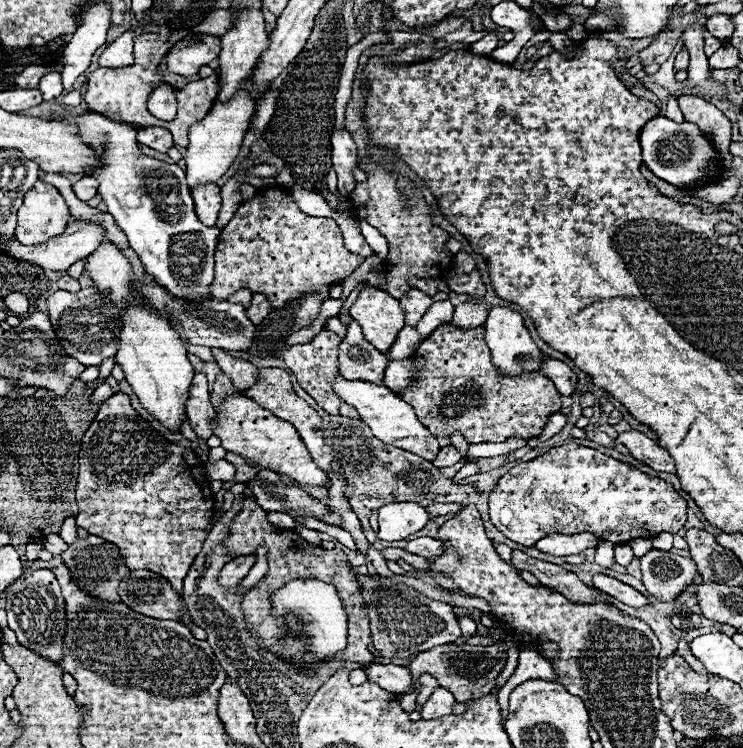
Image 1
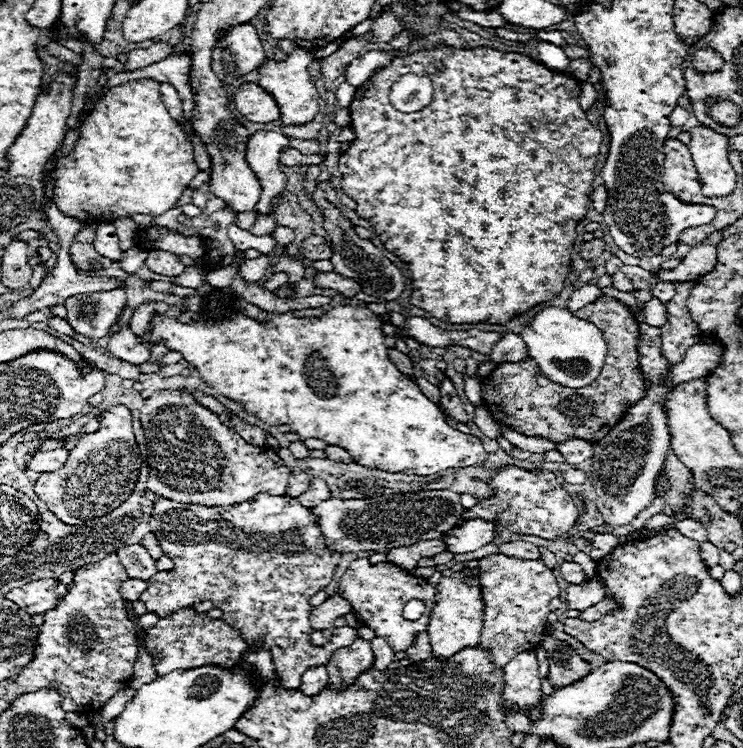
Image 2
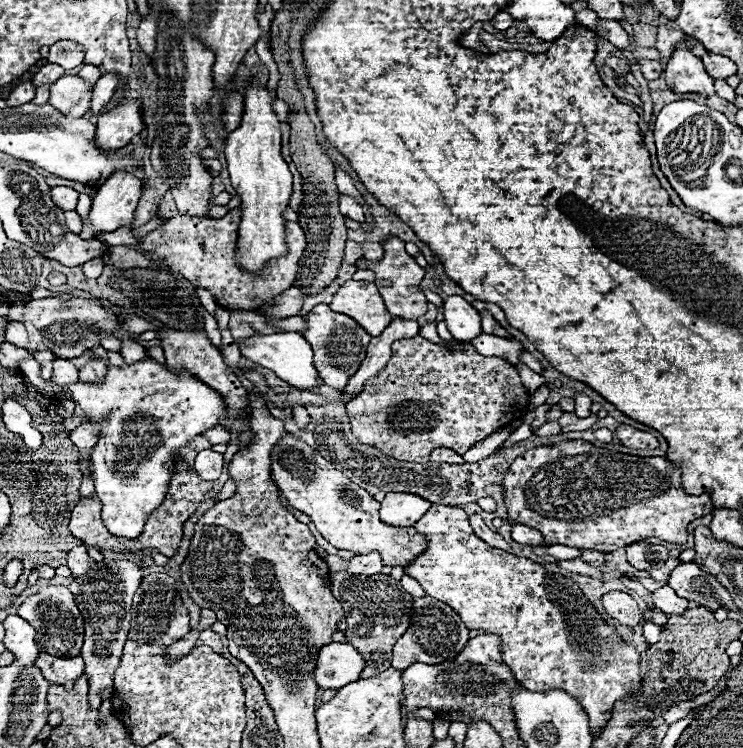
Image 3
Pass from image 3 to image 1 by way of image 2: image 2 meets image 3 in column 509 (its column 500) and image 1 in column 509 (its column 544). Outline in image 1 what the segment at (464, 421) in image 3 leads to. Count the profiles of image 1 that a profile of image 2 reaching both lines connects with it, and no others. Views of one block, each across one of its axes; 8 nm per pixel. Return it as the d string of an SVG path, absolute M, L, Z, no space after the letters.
M452 322L442 324L436 328L416 350L414 364L420 370L420 376L412 382L412 386L404 392L398 392L398 396L408 402L414 410L418 420L436 436L440 448L450 445L450 434L460 430L468 444L478 442L504 442L510 438L536 438L544 430L548 418L556 412L560 412L560 392L554 388L554 382L546 376L534 372L534 374L522 374L522 376L504 376L498 372L490 362L490 348L484 340L484 326L464 330L456 328Z

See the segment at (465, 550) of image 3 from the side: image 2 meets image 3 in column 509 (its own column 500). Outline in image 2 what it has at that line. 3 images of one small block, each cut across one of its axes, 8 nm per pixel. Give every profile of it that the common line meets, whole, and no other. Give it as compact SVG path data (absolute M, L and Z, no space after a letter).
M490 554L480 558L480 582L484 598L484 630L480 644L490 648L492 662L506 666L516 654L536 650L544 640L546 616L550 614L548 604L560 596L554 570L542 560L522 560L506 554Z

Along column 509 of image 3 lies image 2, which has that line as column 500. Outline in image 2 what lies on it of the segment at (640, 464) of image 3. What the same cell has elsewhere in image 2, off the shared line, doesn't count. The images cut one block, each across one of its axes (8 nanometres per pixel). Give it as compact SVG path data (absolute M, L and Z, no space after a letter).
M506 466L490 480L490 486L496 490L494 496L490 500L478 502L470 510L464 510L460 522L472 520L472 518L500 520L504 526L512 528L514 532L534 534L534 536L552 540L564 534L578 518L578 508L572 496L566 490L562 490L562 486L556 482L552 472L546 472L546 470L528 472L516 466Z

